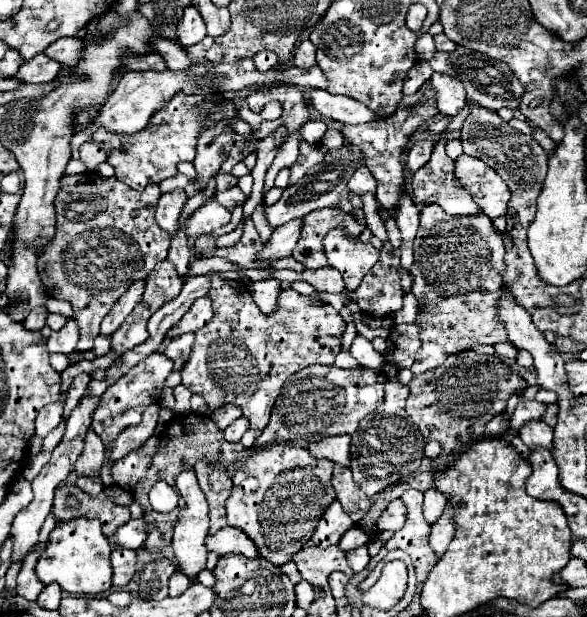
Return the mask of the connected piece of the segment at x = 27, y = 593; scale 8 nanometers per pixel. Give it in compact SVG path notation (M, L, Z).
M43 544L39 546L37 552L25 556L21 572L19 572L19 578L17 578L17 594L23 596L23 598L27 598L27 600L37 600L37 596L43 590L43 584L35 576L35 562L39 560L41 550L43 550Z

